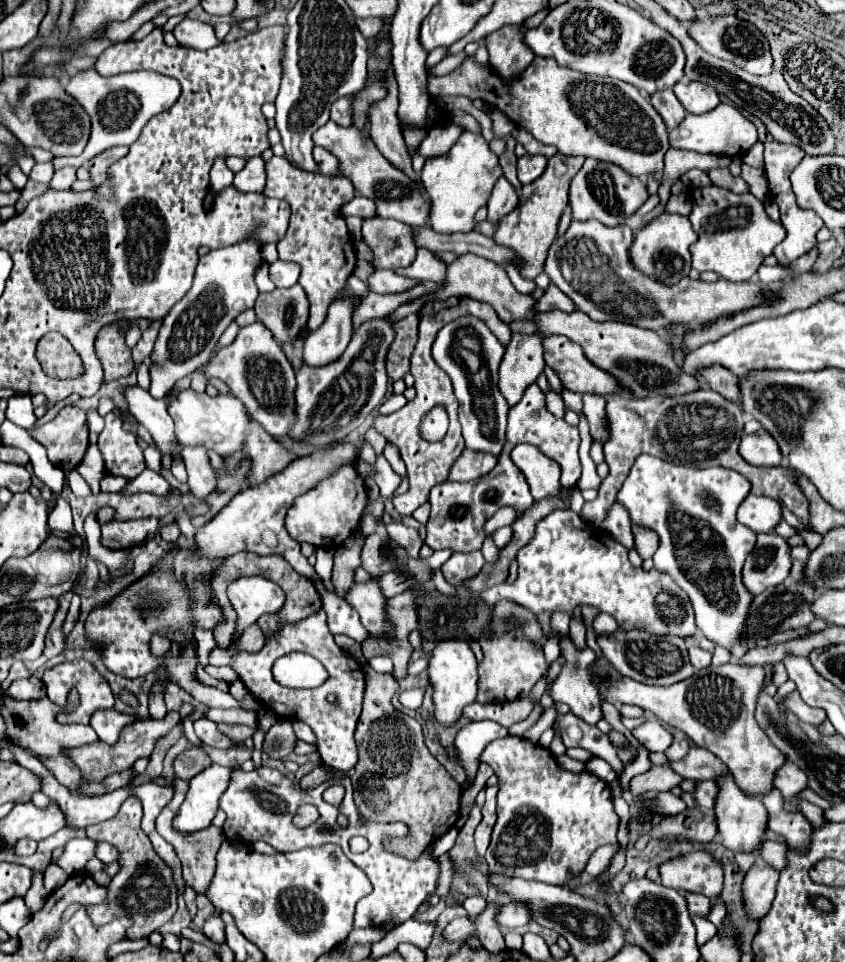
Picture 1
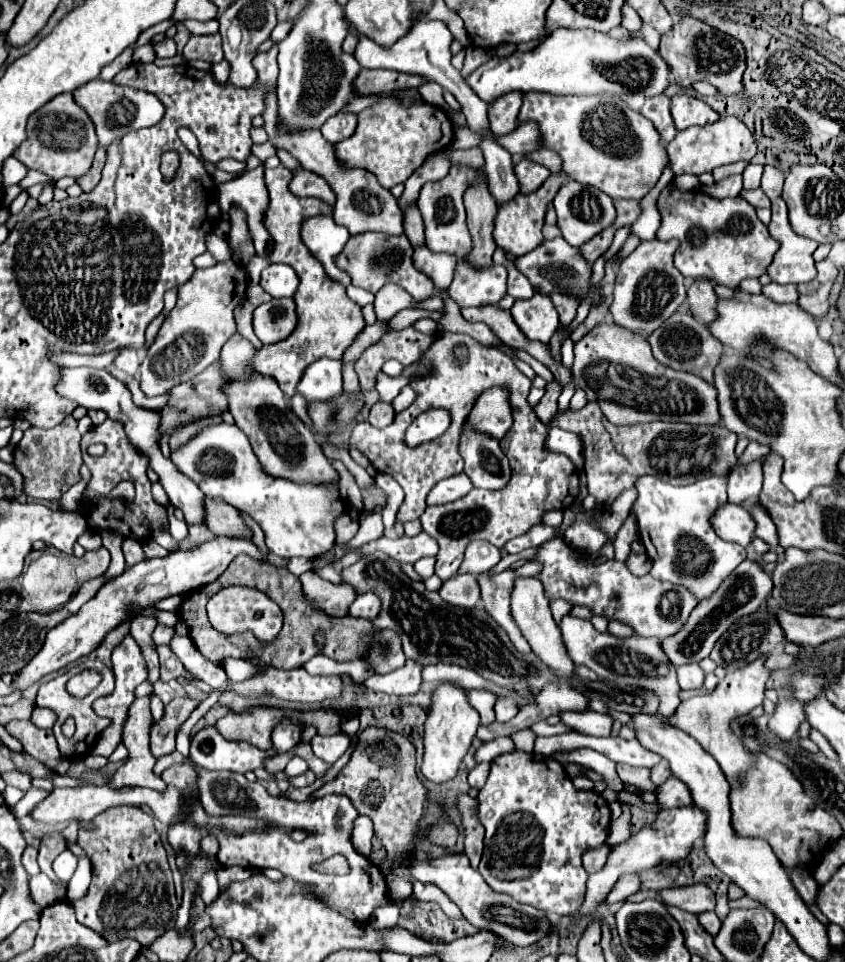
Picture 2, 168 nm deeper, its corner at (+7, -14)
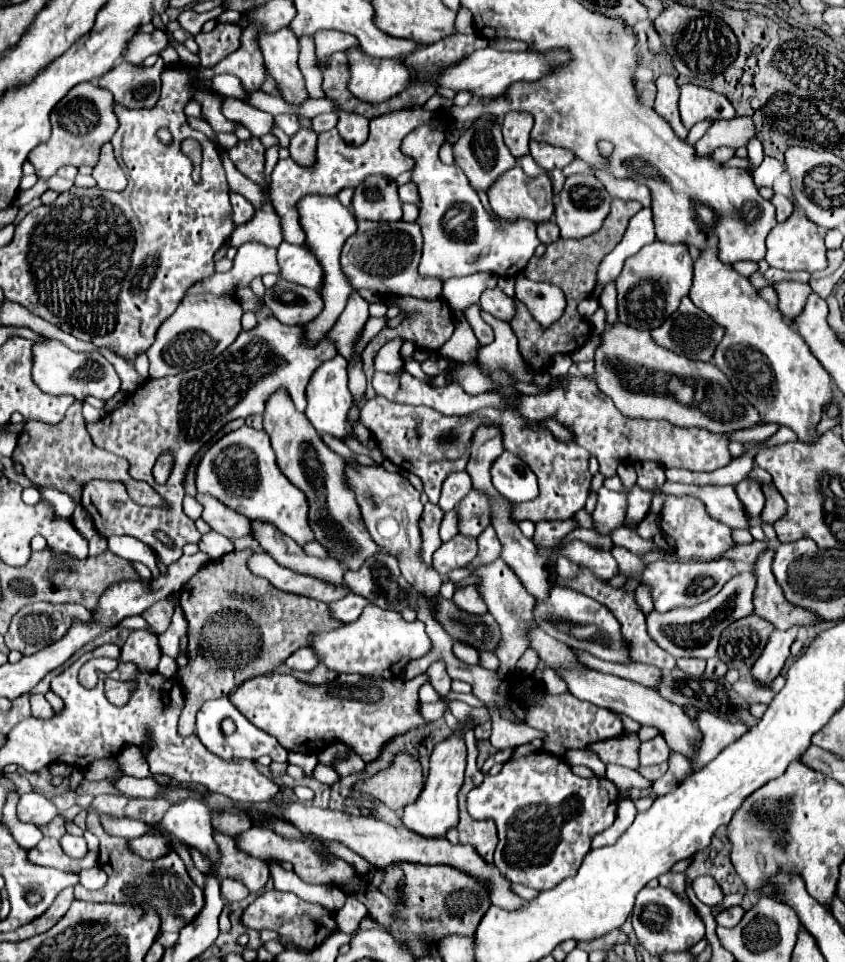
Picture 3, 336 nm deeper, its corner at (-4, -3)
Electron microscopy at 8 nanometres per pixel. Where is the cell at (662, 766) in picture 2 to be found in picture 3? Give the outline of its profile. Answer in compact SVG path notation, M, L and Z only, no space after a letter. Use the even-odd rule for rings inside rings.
M659 764L659 766L641 766L639 772L649 778L649 780L657 780L667 772L667 764Z

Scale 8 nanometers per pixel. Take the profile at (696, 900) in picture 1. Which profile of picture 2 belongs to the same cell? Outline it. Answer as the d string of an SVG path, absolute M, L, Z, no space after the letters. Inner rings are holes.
M712 911L698 915L698 921L702 923L702 927L704 927L712 937L714 937L714 935L720 931L720 927L722 927L722 921L720 921L720 919L718 919L718 915L716 915L716 913L712 913Z

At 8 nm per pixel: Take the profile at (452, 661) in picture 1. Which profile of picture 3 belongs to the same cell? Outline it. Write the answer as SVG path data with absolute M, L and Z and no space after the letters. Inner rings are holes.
M461 720L459 730L453 730L449 738L435 744L431 754L431 770L425 782L425 788L417 800L417 804L409 804L409 808L403 810L401 818L403 824L413 830L421 832L421 836L445 836L445 832L459 822L457 814L457 792L463 784L463 772L465 772L465 758L467 758L467 746L463 740L463 728L473 728L471 720Z

